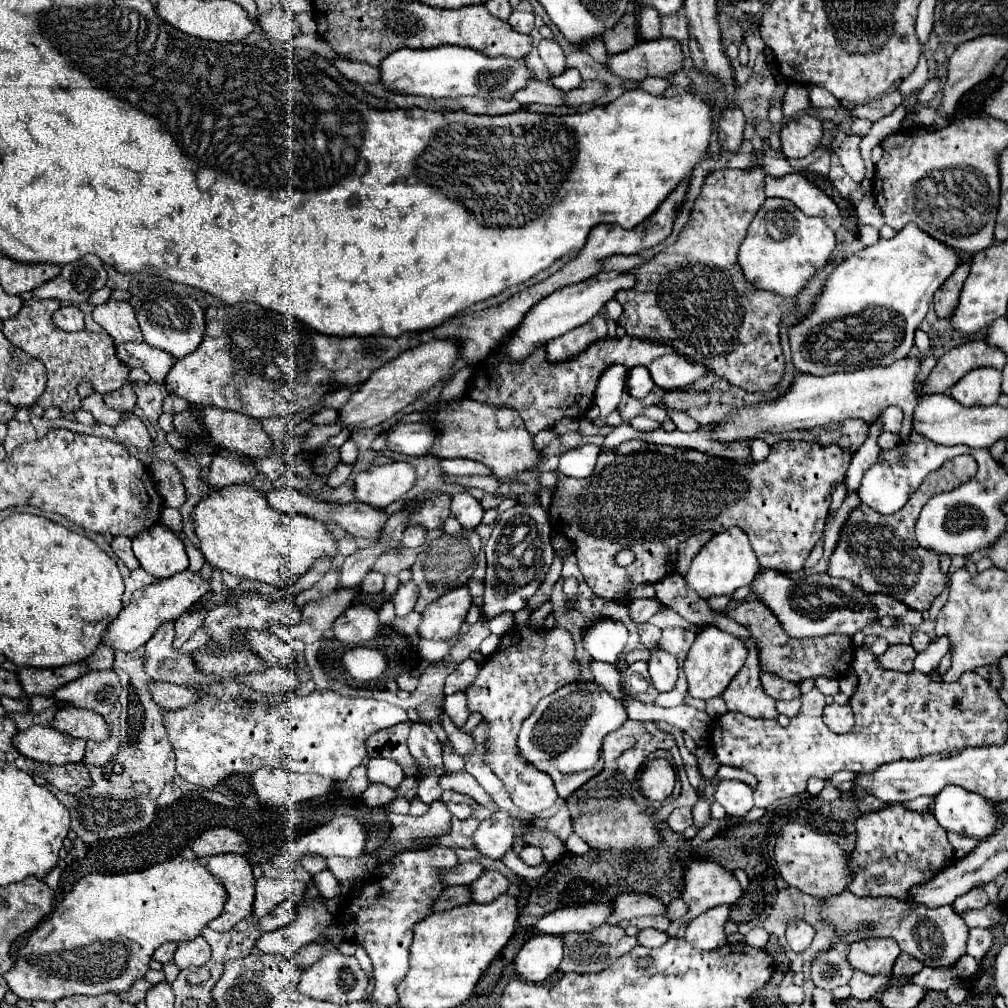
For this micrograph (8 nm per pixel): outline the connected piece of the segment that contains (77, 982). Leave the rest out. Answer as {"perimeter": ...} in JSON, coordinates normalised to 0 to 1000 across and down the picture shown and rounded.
{"perimeter":[[[167,851],[145,863],[129,867],[87,867],[56,899],[56,903],[32,923],[30,933],[16,946],[16,958],[6,966],[10,982],[20,992],[60,992],[73,986],[123,984],[147,962],[151,944],[163,935],[183,935],[198,929],[200,921],[220,907],[226,887],[198,851]]]}

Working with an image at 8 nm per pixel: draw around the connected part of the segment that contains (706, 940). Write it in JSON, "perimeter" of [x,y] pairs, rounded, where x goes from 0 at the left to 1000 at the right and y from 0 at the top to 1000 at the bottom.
{"perimeter":[[[716,899],[716,901],[708,901],[690,909],[688,913],[683,915],[679,933],[694,942],[708,942],[708,940],[718,938],[722,935],[720,925],[718,925],[722,907],[724,907],[724,901]]]}

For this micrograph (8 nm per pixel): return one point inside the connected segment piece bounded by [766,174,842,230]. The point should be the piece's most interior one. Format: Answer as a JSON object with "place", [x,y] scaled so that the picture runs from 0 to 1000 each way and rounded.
{"place":[788,186]}

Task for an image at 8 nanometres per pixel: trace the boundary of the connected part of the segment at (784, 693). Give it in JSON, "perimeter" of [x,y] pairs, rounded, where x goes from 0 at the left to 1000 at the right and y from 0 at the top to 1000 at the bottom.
{"perimeter":[[[756,667],[756,681],[760,685],[760,688],[764,688],[770,694],[788,694],[794,690],[792,679],[784,679],[772,671],[764,671],[762,667]]]}

